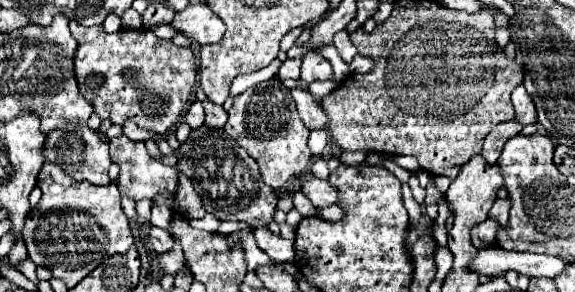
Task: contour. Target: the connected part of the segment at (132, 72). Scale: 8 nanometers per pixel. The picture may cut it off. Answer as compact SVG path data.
M72 21L70 31L74 39L78 39L78 87L100 119L118 125L126 119L134 119L140 127L160 135L174 129L174 123L188 105L196 83L196 61L192 49L182 49L172 41L158 39L148 29L120 29L116 33L106 33L102 25L84 27Z

